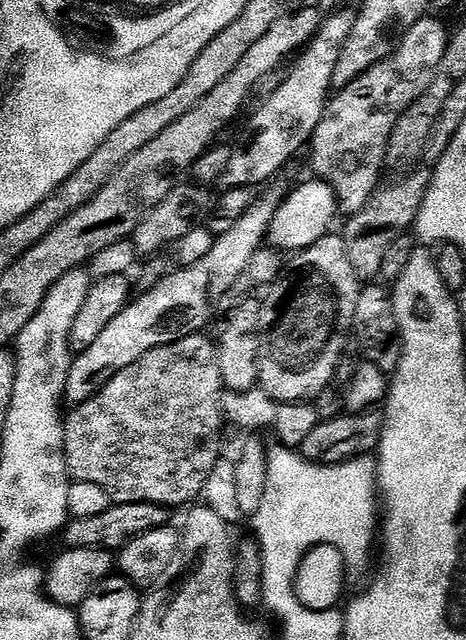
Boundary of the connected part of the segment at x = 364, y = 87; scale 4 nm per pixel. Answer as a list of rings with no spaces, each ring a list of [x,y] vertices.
[[[425,16],[419,18],[417,22],[399,38],[397,44],[389,52],[384,59],[378,63],[374,63],[369,70],[362,72],[353,82],[346,84],[344,87],[337,89],[335,93],[328,99],[327,106],[324,107],[324,115],[318,124],[318,128],[312,134],[312,141],[310,143],[310,151],[312,150],[312,170],[317,179],[326,184],[330,184],[330,188],[336,193],[336,204],[339,213],[344,216],[351,216],[356,214],[362,208],[366,208],[366,204],[372,199],[372,195],[376,193],[378,187],[381,185],[380,169],[385,169],[386,163],[384,157],[386,156],[386,148],[390,144],[390,132],[394,132],[394,124],[398,124],[398,116],[402,116],[402,112],[406,112],[406,108],[410,108],[410,104],[414,104],[414,100],[418,100],[426,92],[426,88],[430,88],[430,80],[434,80],[434,76],[438,72],[438,64],[442,64],[442,56],[446,56],[446,48],[448,47],[448,40],[450,37],[449,27],[444,27],[442,23],[436,18]]]

